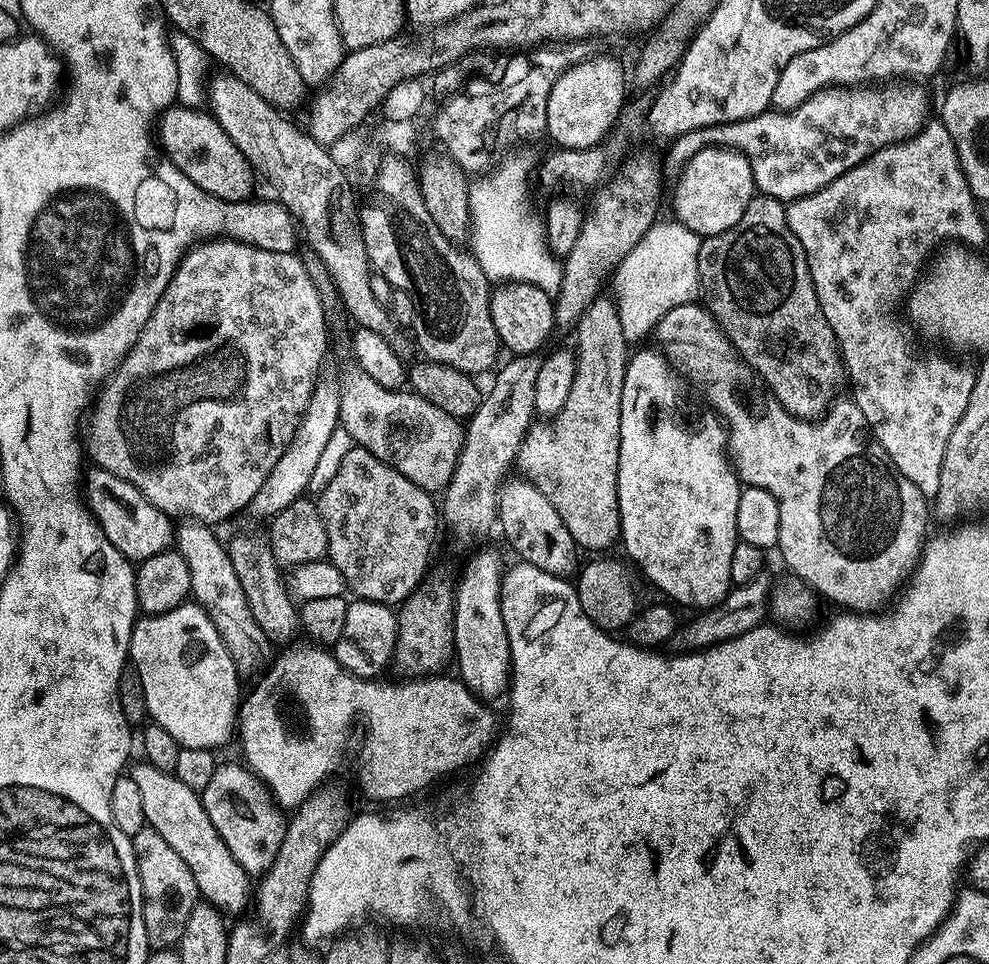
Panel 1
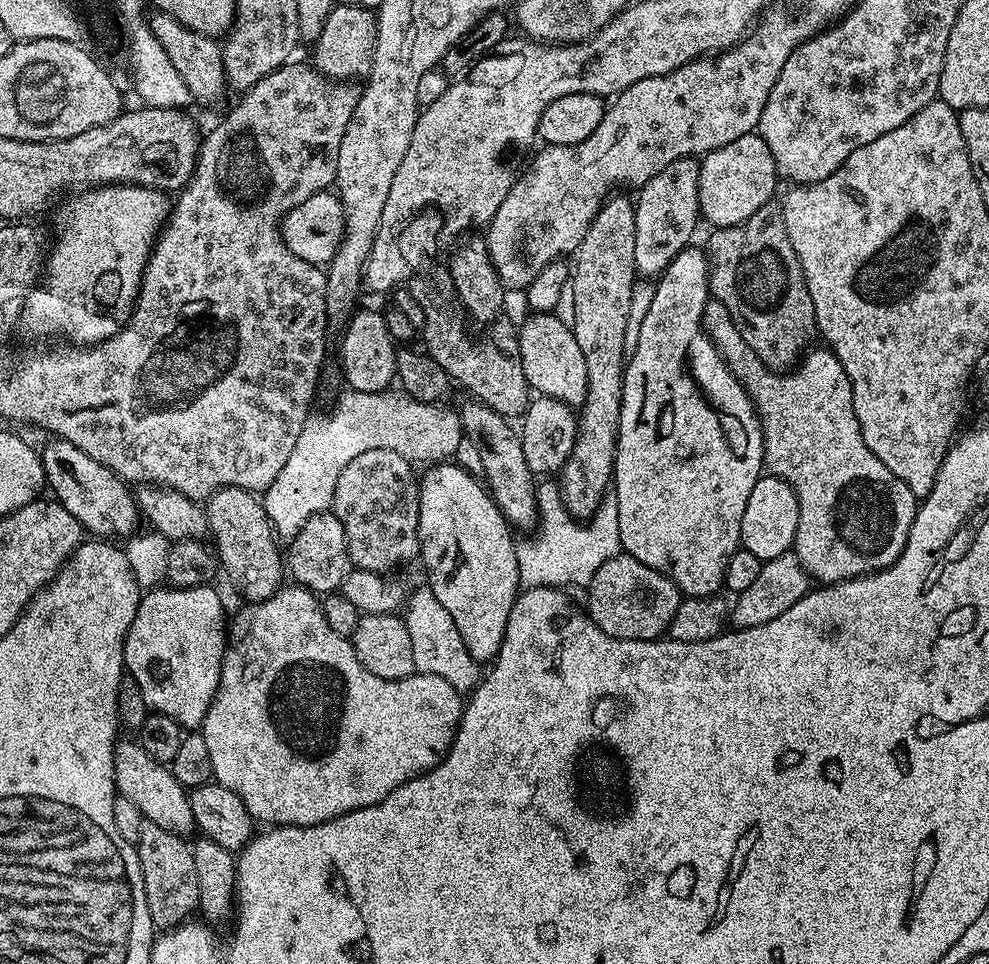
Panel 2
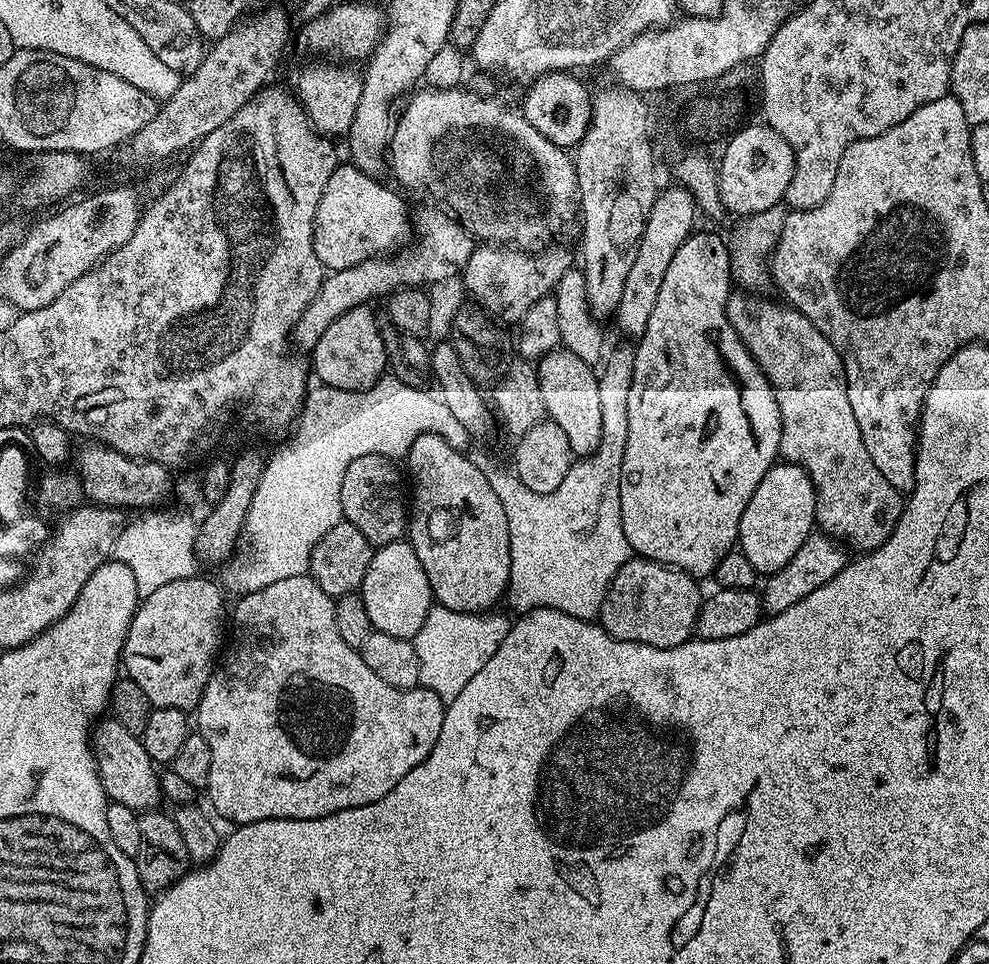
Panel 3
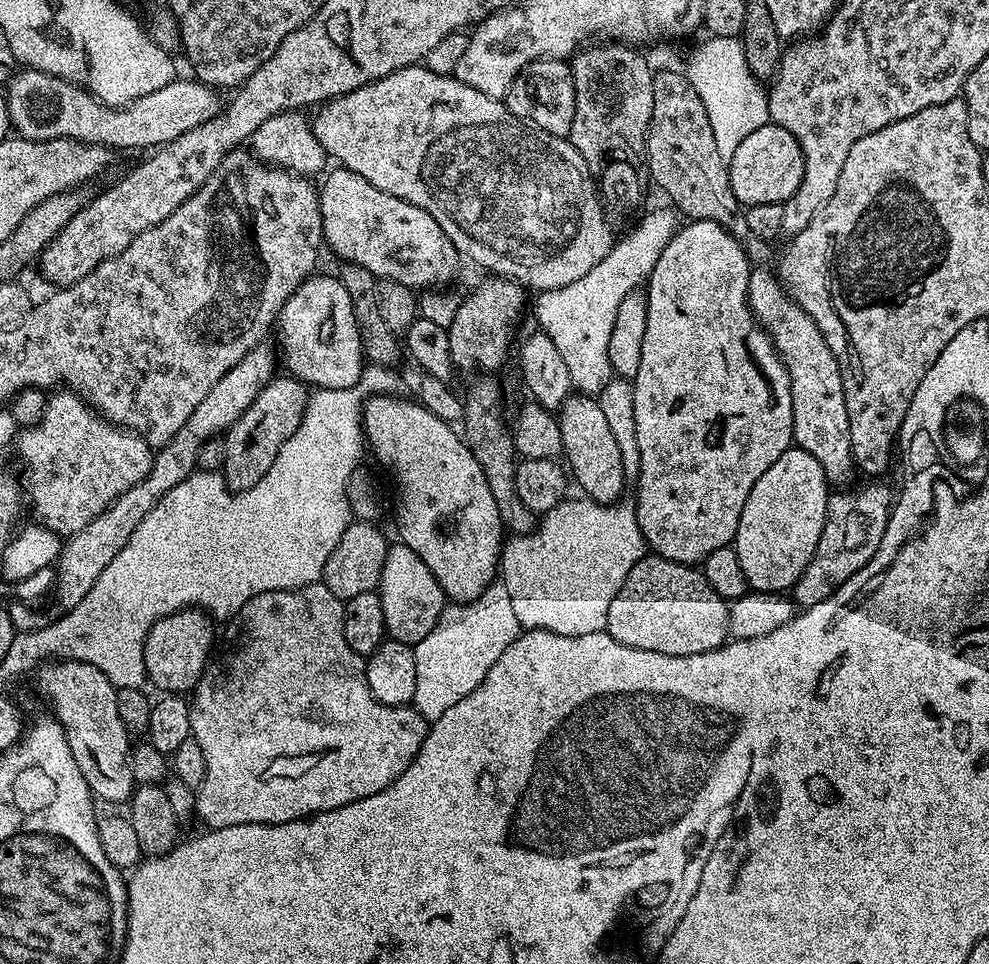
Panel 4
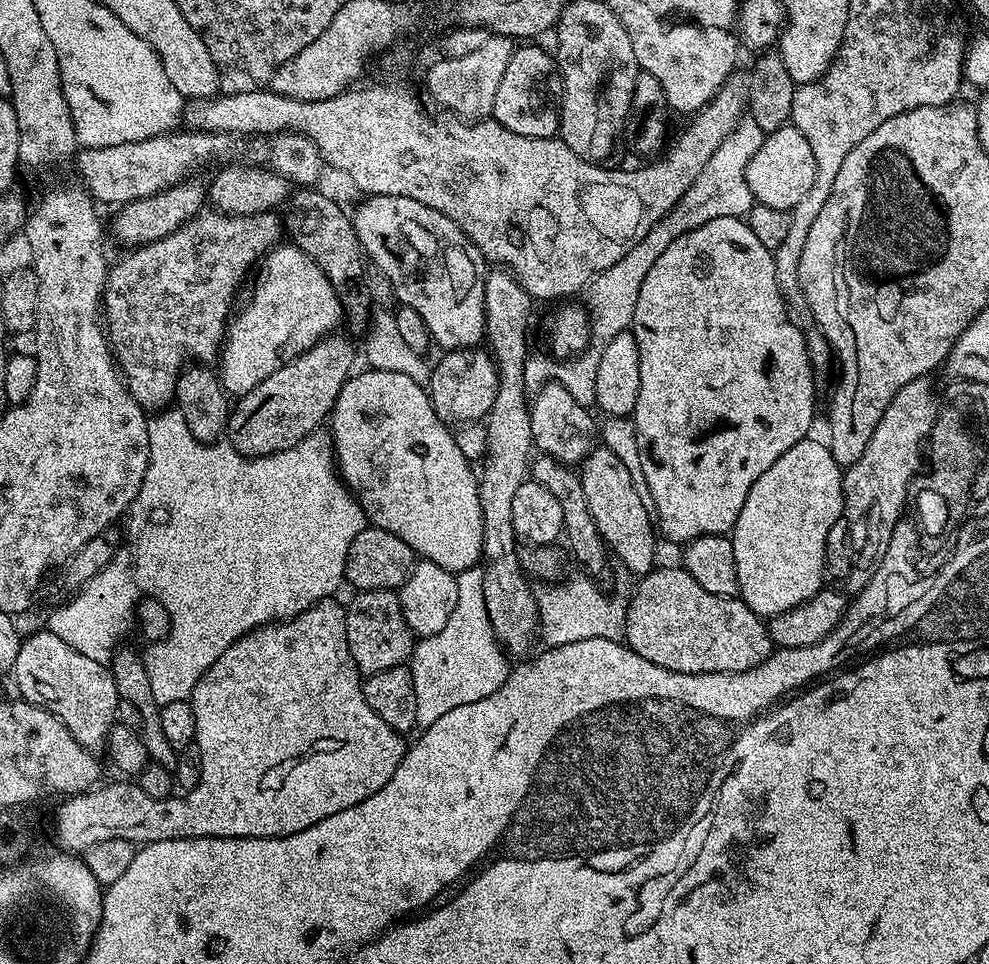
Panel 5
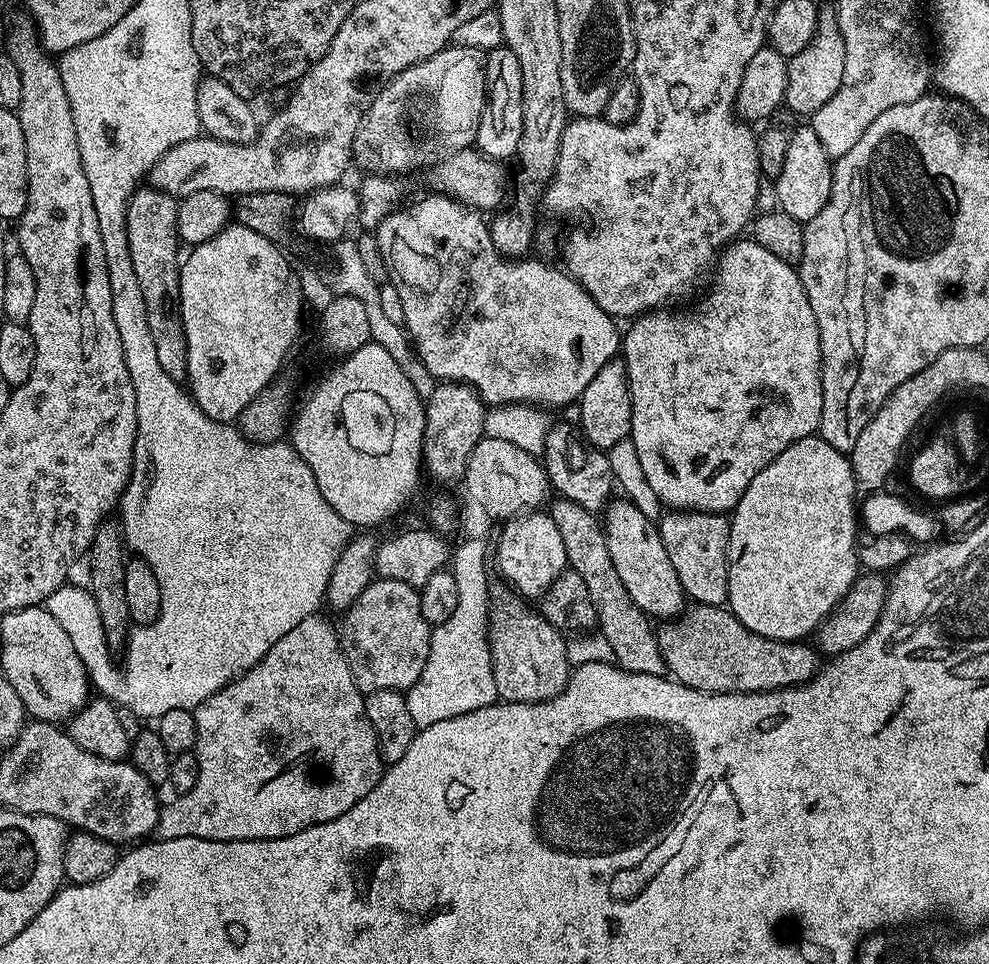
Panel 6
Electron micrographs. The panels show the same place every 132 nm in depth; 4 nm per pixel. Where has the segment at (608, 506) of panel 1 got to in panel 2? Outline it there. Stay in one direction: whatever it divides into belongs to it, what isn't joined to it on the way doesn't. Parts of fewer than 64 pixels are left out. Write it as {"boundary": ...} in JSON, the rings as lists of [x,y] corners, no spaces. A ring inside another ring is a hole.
{"boundary":[[[620,194],[609,195],[598,210],[594,222],[586,230],[579,248],[574,253],[574,263],[570,268],[570,303],[574,310],[574,323],[570,325],[578,350],[586,358],[586,398],[578,408],[576,441],[568,455],[564,467],[558,473],[560,497],[566,510],[581,522],[587,522],[600,511],[600,504],[614,480],[616,466],[616,426],[620,422],[624,370],[626,367],[626,324],[630,319],[632,293],[638,283],[638,273],[634,262],[634,218],[636,205]]]}

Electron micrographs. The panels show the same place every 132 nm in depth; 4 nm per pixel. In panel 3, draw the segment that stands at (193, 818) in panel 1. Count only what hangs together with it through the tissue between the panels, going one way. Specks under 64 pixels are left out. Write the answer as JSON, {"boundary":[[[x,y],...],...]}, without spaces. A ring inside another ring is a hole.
{"boundary":[[[104,718],[95,725],[90,739],[96,769],[100,771],[104,793],[111,803],[130,806],[137,814],[161,807],[162,780],[157,765],[152,763],[150,754],[146,754],[141,737],[130,734],[130,730],[115,718]]]}

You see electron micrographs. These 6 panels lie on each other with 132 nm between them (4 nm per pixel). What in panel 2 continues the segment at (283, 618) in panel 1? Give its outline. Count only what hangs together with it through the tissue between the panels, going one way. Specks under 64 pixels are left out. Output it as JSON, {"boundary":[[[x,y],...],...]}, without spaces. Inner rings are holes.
{"boundary":[[[238,486],[220,488],[213,496],[208,497],[204,513],[208,519],[211,539],[216,539],[214,548],[218,555],[219,567],[223,575],[224,572],[228,575],[229,582],[245,596],[243,599],[248,602],[269,600],[280,591],[286,580],[286,560],[282,555],[282,548],[276,545],[278,543],[276,529],[272,527],[272,519],[269,518],[261,497],[255,492],[247,492],[246,489]]]}

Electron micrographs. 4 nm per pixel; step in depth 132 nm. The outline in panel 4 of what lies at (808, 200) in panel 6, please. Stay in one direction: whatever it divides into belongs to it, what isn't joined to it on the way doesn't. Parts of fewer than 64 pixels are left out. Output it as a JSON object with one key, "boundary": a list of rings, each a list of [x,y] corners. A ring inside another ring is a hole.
{"boundary":[[[770,122],[738,142],[738,150],[734,150],[727,166],[730,186],[741,206],[766,202],[783,204],[798,190],[798,182],[802,182],[804,155],[790,130]]]}

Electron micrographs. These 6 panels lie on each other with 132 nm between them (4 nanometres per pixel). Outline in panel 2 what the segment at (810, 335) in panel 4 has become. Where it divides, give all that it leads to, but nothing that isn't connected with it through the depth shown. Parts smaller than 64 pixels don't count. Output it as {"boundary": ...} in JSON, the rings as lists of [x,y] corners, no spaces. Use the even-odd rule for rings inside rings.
{"boundary":[[[709,299],[704,308],[702,327],[705,335],[712,340],[712,345],[728,363],[734,378],[738,378],[748,393],[760,419],[760,429],[764,432],[765,469],[785,480],[798,498],[798,530],[794,551],[809,577],[813,581],[820,580],[816,582],[821,585],[837,584],[889,568],[906,546],[910,526],[916,517],[918,498],[910,486],[906,486],[902,478],[894,478],[894,474],[890,474],[890,470],[878,462],[870,446],[866,446],[854,414],[850,378],[842,362],[838,362],[835,352],[827,346],[813,347],[803,353],[802,359],[791,370],[767,368],[762,358],[750,350],[746,338],[738,334],[738,326],[734,326],[730,310],[714,299]]]}

